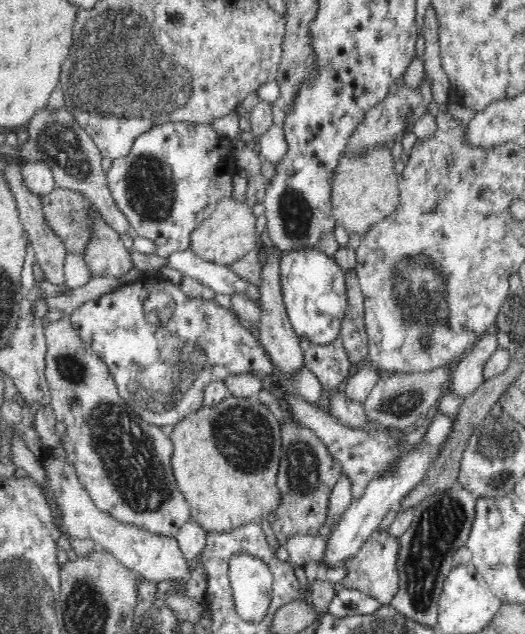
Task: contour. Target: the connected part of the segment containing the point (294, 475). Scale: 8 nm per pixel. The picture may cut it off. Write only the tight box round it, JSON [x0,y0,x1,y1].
[267,421,343,544]

